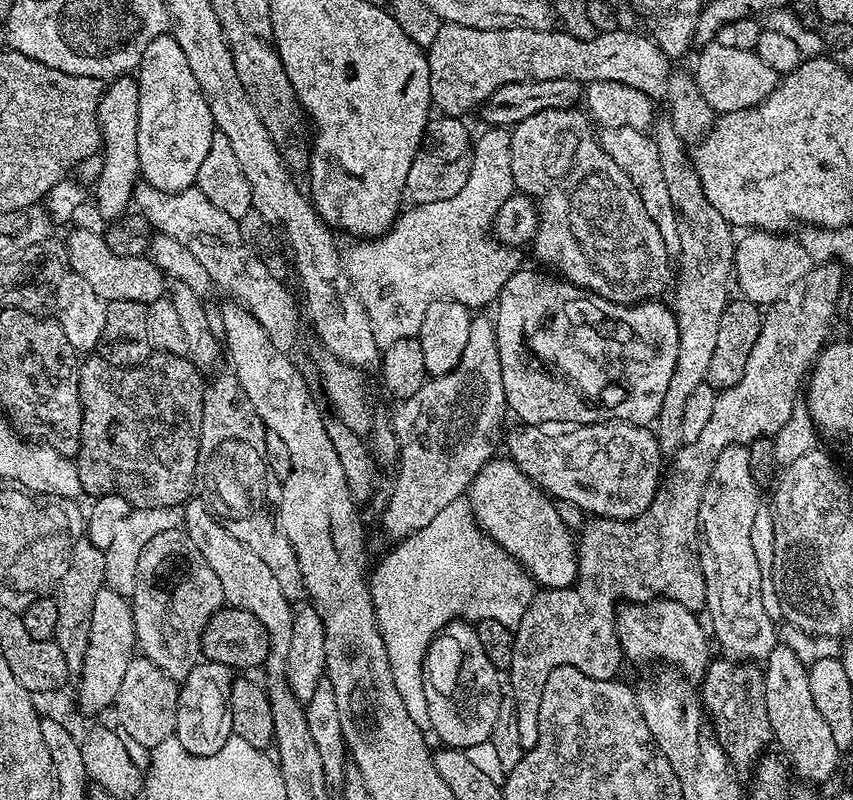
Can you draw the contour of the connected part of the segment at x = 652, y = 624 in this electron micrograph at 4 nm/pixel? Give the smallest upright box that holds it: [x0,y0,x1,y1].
[616,600,710,678]

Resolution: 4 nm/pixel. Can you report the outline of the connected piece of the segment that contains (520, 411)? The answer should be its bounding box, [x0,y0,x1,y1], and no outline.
[496,284,678,426]

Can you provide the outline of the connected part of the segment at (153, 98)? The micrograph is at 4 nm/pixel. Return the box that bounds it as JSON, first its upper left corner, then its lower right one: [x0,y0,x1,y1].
[138,35,216,192]

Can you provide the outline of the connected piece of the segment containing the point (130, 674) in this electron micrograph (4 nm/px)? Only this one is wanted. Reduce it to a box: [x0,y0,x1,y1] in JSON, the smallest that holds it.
[114,654,179,749]

